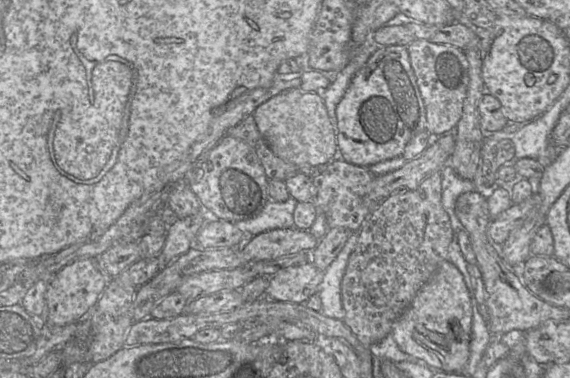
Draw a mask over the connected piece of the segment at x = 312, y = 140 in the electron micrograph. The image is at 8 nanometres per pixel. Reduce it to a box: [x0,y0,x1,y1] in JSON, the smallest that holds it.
[253,90,339,167]

